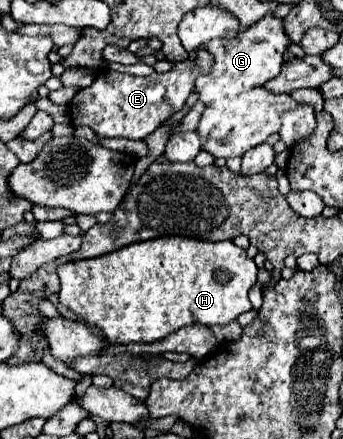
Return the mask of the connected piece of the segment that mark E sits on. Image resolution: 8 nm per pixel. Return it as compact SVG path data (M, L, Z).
M204 50L198 60L184 60L174 64L166 74L154 72L152 76L140 78L114 70L100 70L92 86L82 88L70 102L70 118L74 126L88 126L98 138L130 138L144 140L174 112L182 110L186 98L194 88L194 80L200 74L208 74L214 66L214 58Z

